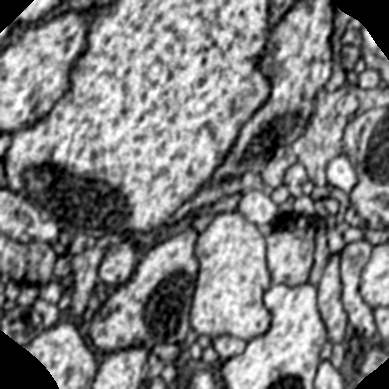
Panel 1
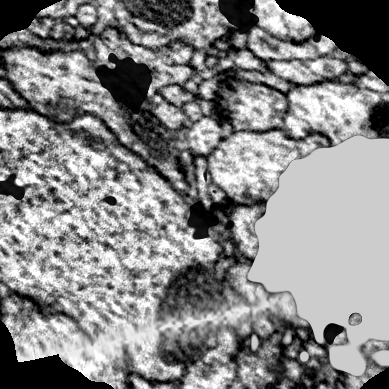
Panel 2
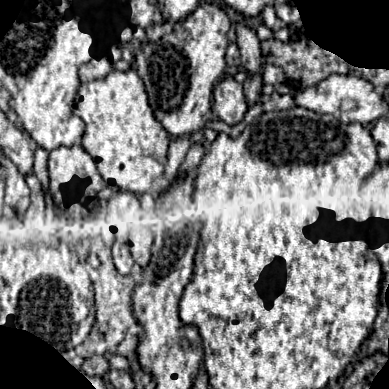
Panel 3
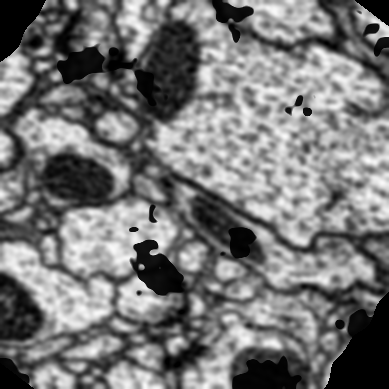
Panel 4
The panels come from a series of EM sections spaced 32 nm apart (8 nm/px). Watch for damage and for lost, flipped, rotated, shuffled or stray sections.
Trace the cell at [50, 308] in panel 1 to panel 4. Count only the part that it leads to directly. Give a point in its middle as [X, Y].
[39, 66]

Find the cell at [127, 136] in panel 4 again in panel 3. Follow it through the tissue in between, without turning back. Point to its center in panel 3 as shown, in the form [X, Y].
[229, 102]

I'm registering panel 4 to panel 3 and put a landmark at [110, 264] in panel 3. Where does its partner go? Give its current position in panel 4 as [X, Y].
[238, 303]

